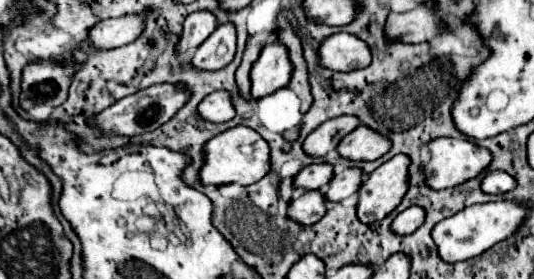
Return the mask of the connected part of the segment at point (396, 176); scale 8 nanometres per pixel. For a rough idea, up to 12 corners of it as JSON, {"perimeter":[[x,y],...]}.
{"perimeter":[[407,155],[359,187],[357,219],[381,221],[407,193]]}

